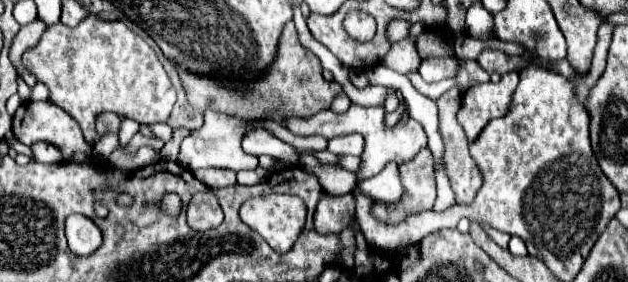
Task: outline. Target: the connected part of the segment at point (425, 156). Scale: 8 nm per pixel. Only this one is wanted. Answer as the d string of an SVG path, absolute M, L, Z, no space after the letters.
M423 150L413 160L399 164L401 182L405 188L405 198L399 204L375 204L375 216L395 224L411 212L429 210L435 202L435 172L431 152Z

